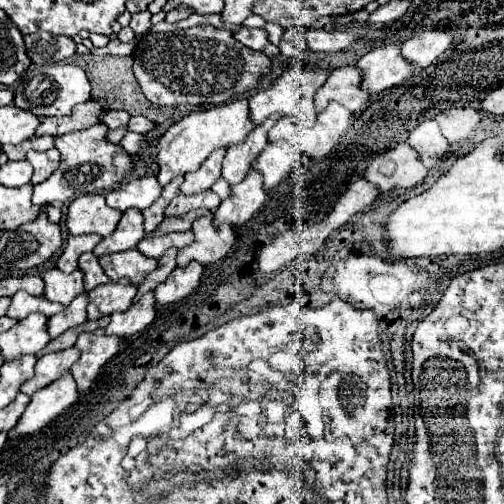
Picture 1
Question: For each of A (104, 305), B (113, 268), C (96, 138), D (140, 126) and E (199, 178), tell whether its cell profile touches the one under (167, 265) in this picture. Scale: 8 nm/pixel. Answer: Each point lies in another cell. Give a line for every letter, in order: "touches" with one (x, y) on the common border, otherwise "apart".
A: touches (136, 293)
B: touches (148, 272)
C: apart
D: apart
E: apart

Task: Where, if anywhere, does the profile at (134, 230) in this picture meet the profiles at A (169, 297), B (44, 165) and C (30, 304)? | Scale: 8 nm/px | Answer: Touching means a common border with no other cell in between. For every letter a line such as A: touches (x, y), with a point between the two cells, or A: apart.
A: apart
B: apart
C: apart

